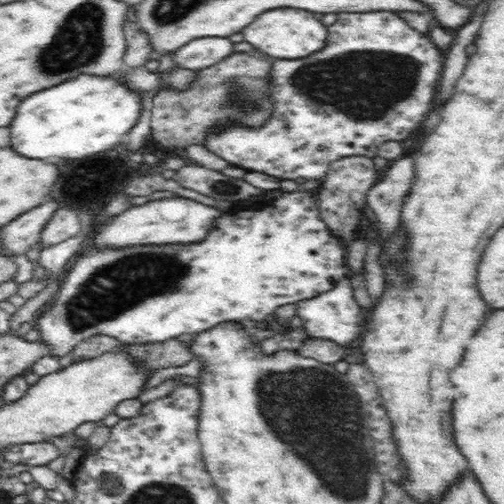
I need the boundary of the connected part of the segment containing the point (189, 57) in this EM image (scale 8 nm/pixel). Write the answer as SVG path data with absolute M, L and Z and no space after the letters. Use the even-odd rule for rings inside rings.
M224 37L198 38L171 54L176 68L200 71L232 54L233 43Z

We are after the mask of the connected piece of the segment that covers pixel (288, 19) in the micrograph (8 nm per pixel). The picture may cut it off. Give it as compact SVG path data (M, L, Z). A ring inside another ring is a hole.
M270 10L270 14L262 14L254 26L246 26L241 34L243 42L260 49L271 58L279 57L282 60L294 60L320 52L329 40L329 28L314 18L314 14L306 14L304 10Z

